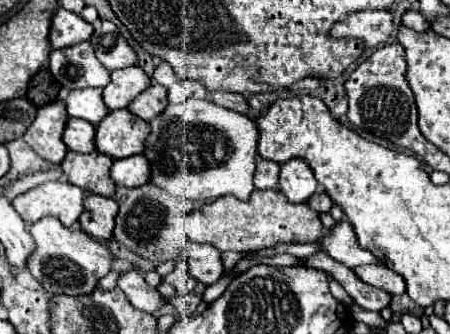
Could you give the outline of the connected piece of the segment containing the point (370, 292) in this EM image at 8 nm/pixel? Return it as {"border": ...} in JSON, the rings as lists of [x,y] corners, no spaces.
{"border":[[[312,255],[306,259],[306,265],[322,269],[328,275],[336,277],[342,283],[342,287],[348,291],[348,295],[354,299],[354,303],[366,311],[382,311],[384,307],[390,305],[390,295],[384,289],[364,283],[354,275],[350,267],[334,261],[328,255]]]}

